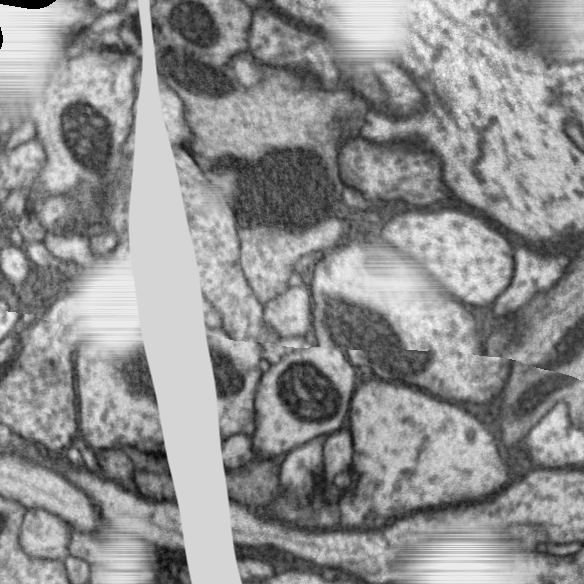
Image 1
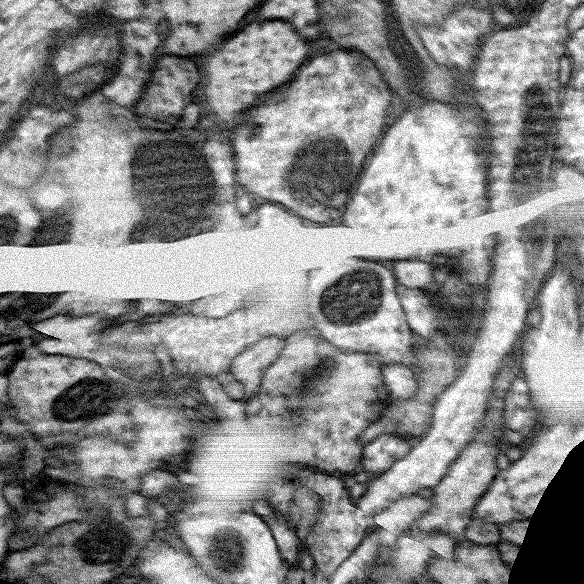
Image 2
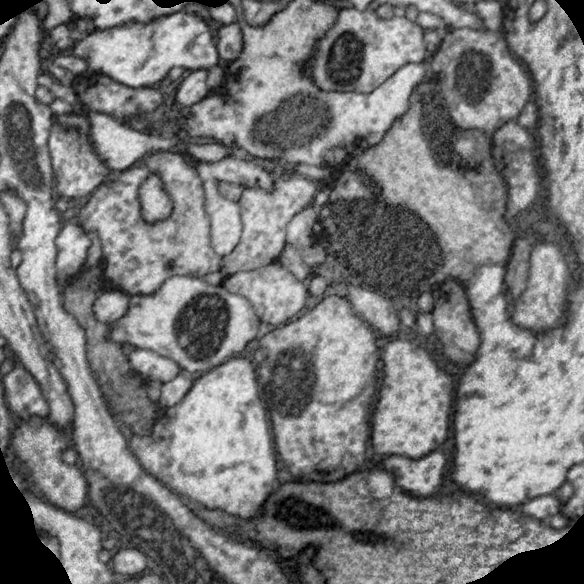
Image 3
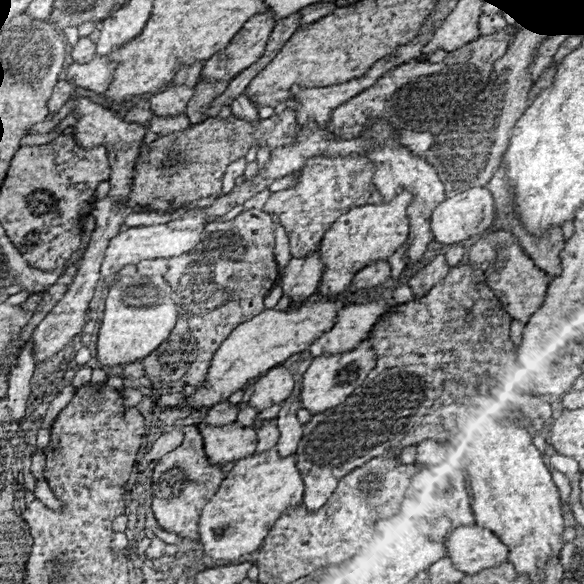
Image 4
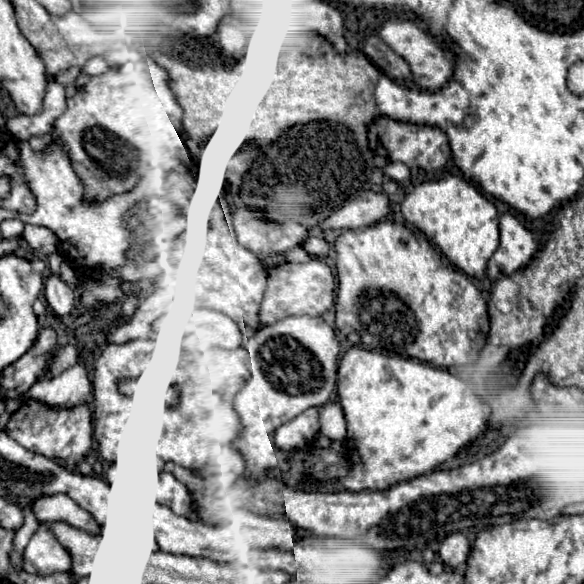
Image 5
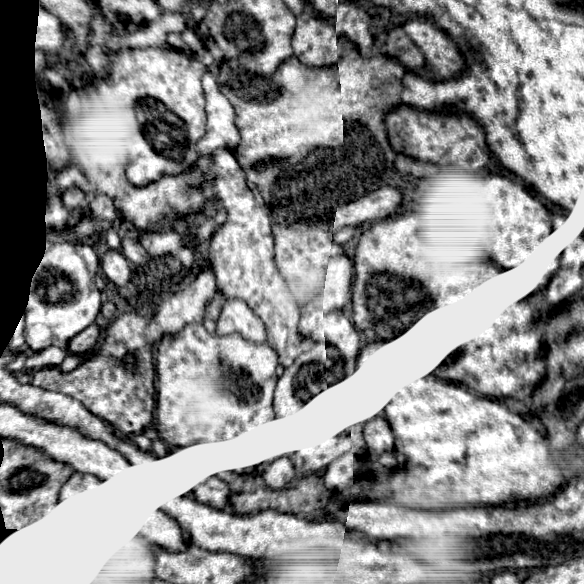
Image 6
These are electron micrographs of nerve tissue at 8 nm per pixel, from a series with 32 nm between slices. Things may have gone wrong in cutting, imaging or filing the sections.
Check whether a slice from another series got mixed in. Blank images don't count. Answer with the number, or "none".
4

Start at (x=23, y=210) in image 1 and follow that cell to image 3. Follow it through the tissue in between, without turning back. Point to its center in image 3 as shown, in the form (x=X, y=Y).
(x=229, y=44)

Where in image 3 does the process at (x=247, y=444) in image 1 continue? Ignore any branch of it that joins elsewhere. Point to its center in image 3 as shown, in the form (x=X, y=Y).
(x=110, y=308)

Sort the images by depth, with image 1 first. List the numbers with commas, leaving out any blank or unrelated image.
1, 6, 2, 5, 3

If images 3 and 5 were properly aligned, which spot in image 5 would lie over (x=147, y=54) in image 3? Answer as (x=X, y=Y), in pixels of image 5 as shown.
(x=7, y=319)

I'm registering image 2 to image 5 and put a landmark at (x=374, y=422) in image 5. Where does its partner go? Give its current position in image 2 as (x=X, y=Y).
(x=418, y=220)

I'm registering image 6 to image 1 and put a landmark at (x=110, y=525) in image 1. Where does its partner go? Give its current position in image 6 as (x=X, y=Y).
(x=201, y=546)

